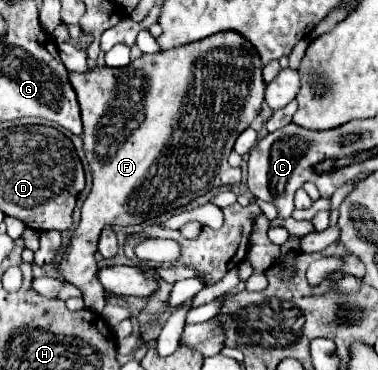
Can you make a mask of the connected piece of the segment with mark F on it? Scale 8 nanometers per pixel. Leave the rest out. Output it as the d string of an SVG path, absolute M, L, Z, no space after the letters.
M220 32L200 42L158 54L144 54L124 68L96 66L88 72L68 72L68 80L78 96L84 124L84 154L92 170L92 190L86 196L80 222L72 232L70 244L58 262L62 282L74 284L84 292L84 304L92 312L102 312L106 298L96 276L94 254L104 226L134 226L164 212L178 210L212 188L238 184L240 168L228 164L236 138L260 114L264 102L262 64L252 44L236 32Z

